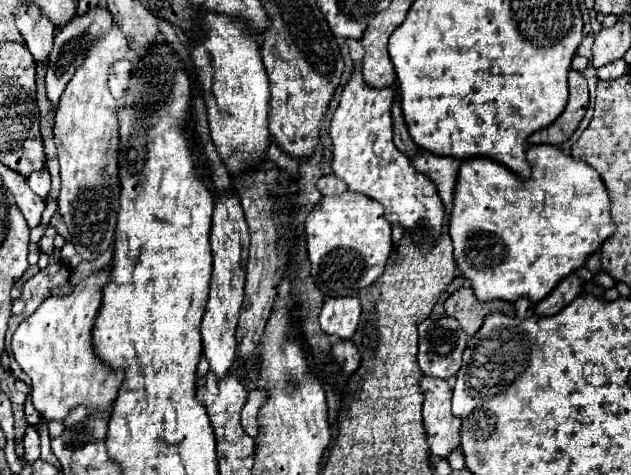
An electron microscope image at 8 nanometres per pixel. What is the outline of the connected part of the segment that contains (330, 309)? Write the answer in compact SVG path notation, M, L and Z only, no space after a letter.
M334 297L322 305L320 327L328 335L350 339L358 327L362 307L358 297Z

